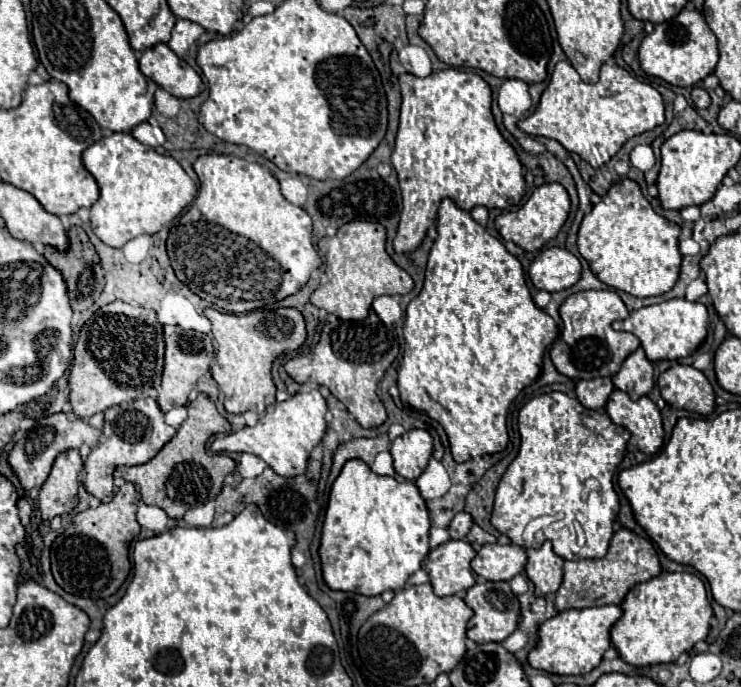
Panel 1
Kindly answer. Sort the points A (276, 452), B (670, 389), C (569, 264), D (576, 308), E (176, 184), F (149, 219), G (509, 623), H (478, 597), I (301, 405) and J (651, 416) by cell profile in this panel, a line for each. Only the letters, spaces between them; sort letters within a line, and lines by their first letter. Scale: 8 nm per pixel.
A I
B
C
D
E F
G H
J

